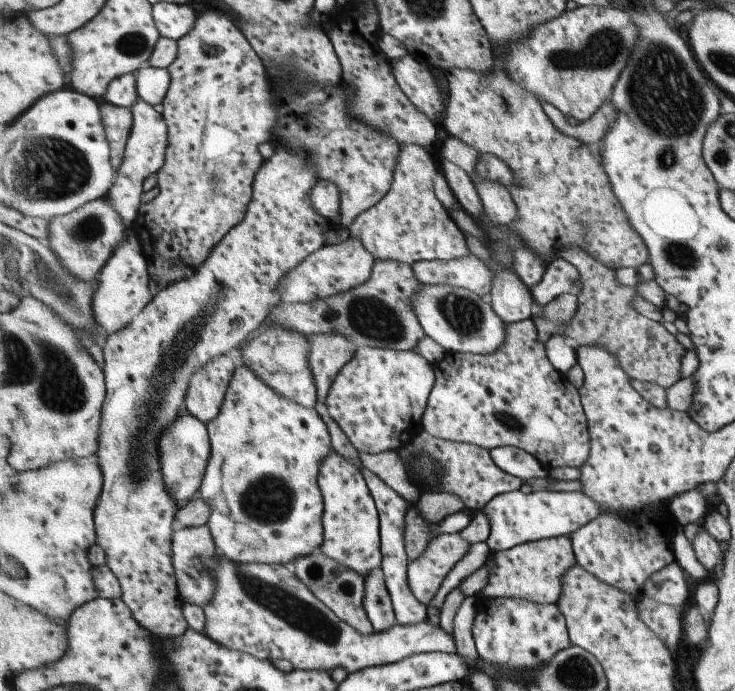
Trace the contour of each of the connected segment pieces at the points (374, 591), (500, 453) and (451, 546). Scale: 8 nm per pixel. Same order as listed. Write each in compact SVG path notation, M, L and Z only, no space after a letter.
M377 568L364 580L365 610L372 620L374 630L387 632L389 628L395 627L398 623L385 573L382 568Z
M501 446L490 450L495 464L523 480L543 480L550 476L550 472L537 460L536 456L515 446Z
M441 534L427 548L427 552L410 562L409 588L423 604L431 604L447 574L463 560L471 550L470 542L460 534Z

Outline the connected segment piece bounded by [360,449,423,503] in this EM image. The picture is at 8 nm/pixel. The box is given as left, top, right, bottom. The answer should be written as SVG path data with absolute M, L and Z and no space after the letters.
M401 449L381 453L360 452L361 462L363 462L363 467L375 472L383 482L400 492L405 500L418 503L423 490L412 481L399 452Z

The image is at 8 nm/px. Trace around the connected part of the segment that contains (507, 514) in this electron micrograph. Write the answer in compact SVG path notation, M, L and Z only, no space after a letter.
M535 488L529 494L518 490L495 496L481 512L491 518L491 536L485 543L492 551L506 551L526 542L569 536L591 520L599 518L603 510L595 500L585 496L583 491L549 492Z

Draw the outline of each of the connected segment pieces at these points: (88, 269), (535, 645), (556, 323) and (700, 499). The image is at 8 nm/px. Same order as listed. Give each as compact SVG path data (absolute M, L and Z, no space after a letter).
M106 197L88 202L79 210L65 214L65 216L55 216L48 223L49 240L46 243L49 248L55 250L63 266L75 278L85 280L85 282L93 282L98 279L99 272L105 268L108 260L111 260L111 254L123 240L126 230L121 222L121 216L111 208Z
M480 598L472 633L480 660L511 672L541 668L572 645L568 624L558 604L537 604L525 599Z
M563 294L543 307L543 312L539 316L533 313L531 319L539 330L539 341L546 343L553 334L565 337L565 330L569 322L577 316L579 307L580 297L577 294Z
M699 489L675 496L670 502L670 510L671 514L682 526L685 524L701 526L709 513L707 498L701 494Z

